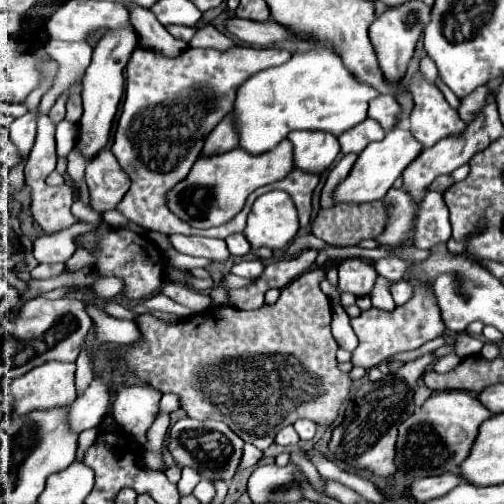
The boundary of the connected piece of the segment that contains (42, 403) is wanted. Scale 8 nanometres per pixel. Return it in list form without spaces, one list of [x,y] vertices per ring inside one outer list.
[[[49,360],[47,364],[35,366],[33,370],[29,370],[25,376],[21,376],[12,381],[11,396],[17,400],[15,402],[15,416],[27,414],[31,410],[49,410],[55,406],[65,406],[71,404],[77,398],[75,392],[75,364],[69,362],[57,362],[57,360]]]

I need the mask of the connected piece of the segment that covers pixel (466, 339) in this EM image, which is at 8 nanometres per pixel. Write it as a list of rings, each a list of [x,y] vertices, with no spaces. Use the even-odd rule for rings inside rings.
[[[455,334],[453,340],[455,340],[455,344],[457,344],[457,346],[455,346],[455,354],[457,354],[459,358],[475,356],[475,354],[479,354],[481,348],[483,348],[483,342],[481,342],[479,338],[469,336],[469,334]]]

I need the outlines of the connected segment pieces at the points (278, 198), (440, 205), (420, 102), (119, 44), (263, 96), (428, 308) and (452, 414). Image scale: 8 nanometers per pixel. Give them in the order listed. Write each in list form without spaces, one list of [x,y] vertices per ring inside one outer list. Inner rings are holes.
[[[285,190],[259,196],[247,218],[245,236],[253,248],[285,248],[299,230],[297,208]]]
[[[427,192],[421,206],[415,228],[415,244],[417,248],[433,248],[439,240],[451,238],[449,210],[443,202],[443,194]]]
[[[421,72],[411,78],[411,94],[415,106],[409,116],[409,126],[413,136],[425,146],[433,146],[439,140],[455,134],[463,134],[467,124],[459,114],[447,104],[441,90],[429,84]]]
[[[133,28],[109,30],[93,50],[93,60],[83,78],[83,116],[79,120],[79,136],[75,148],[81,152],[85,160],[95,158],[109,142],[111,126],[117,114],[119,100],[123,96],[123,68],[131,58],[131,52],[137,46],[137,36]]]
[[[315,46],[297,50],[287,64],[251,76],[237,90],[233,112],[239,126],[239,148],[251,154],[263,154],[293,130],[327,130],[339,136],[365,120],[367,106],[375,96],[381,94],[373,86],[357,80],[333,48]]]
[[[411,278],[409,284],[415,288],[415,296],[407,304],[397,306],[393,312],[383,312],[383,310],[371,308],[371,310],[365,310],[359,318],[350,320],[359,341],[357,350],[353,352],[353,366],[363,366],[363,368],[377,366],[399,352],[415,350],[415,348],[423,346],[425,342],[447,334],[433,288],[415,278]]]
[[[447,390],[429,396],[427,402],[399,426],[397,456],[395,456],[399,470],[405,470],[413,476],[435,476],[445,472],[457,472],[459,464],[471,452],[471,446],[479,434],[479,426],[491,416],[493,414],[477,400],[477,396],[465,390]]]

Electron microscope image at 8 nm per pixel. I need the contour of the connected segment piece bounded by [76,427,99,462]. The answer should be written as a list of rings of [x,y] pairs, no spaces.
[[[95,427],[85,430],[79,434],[76,461],[82,462],[85,451],[96,441],[98,433],[99,428]]]

